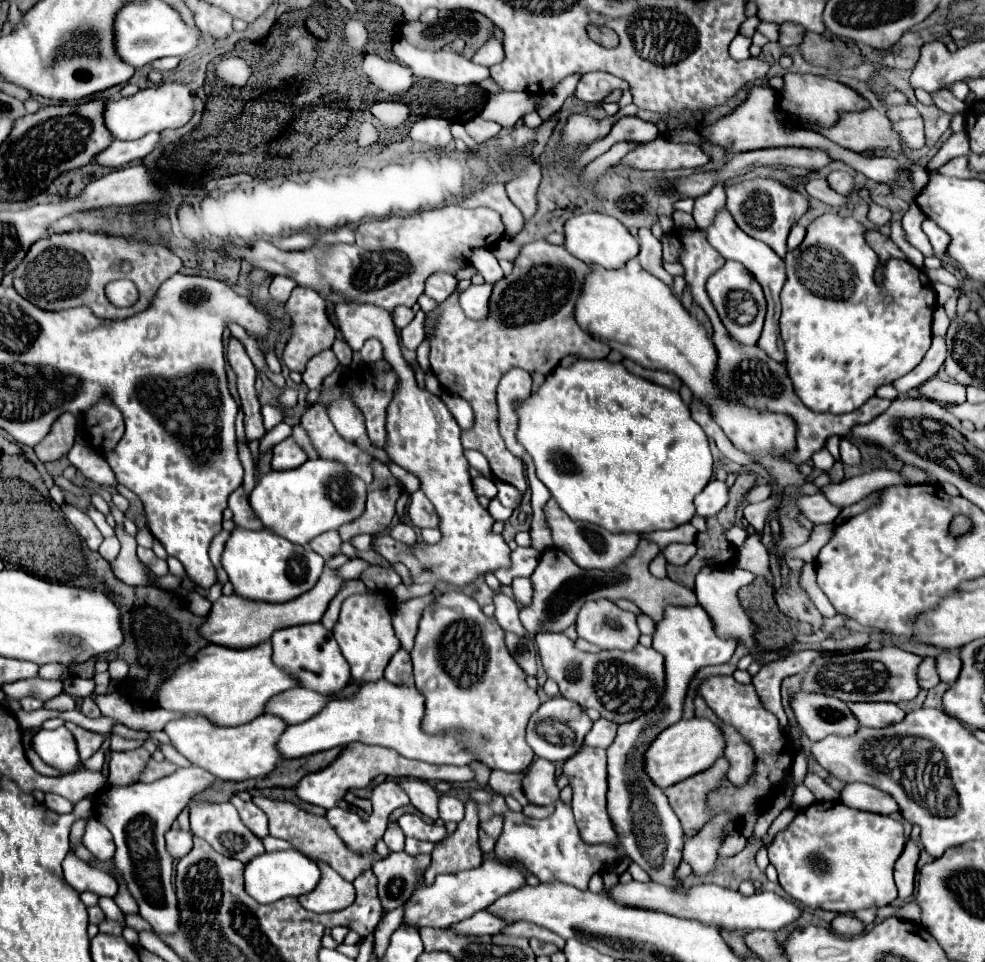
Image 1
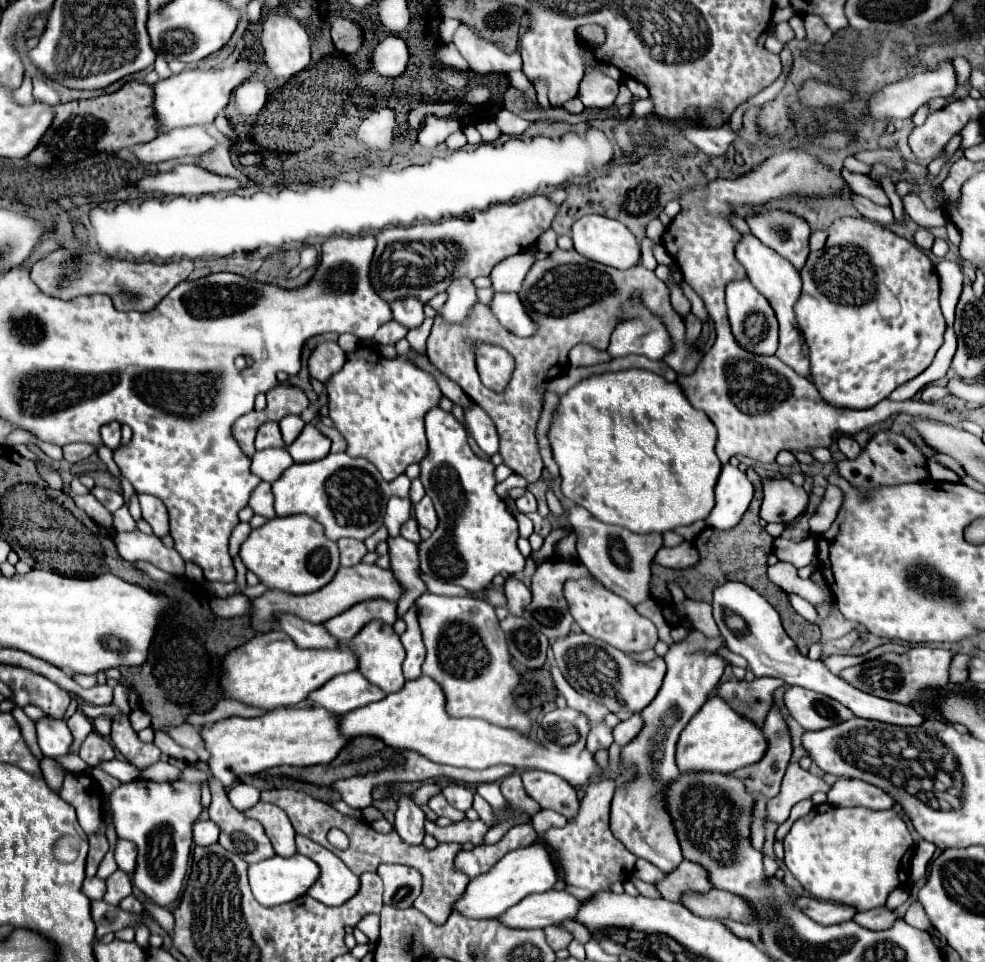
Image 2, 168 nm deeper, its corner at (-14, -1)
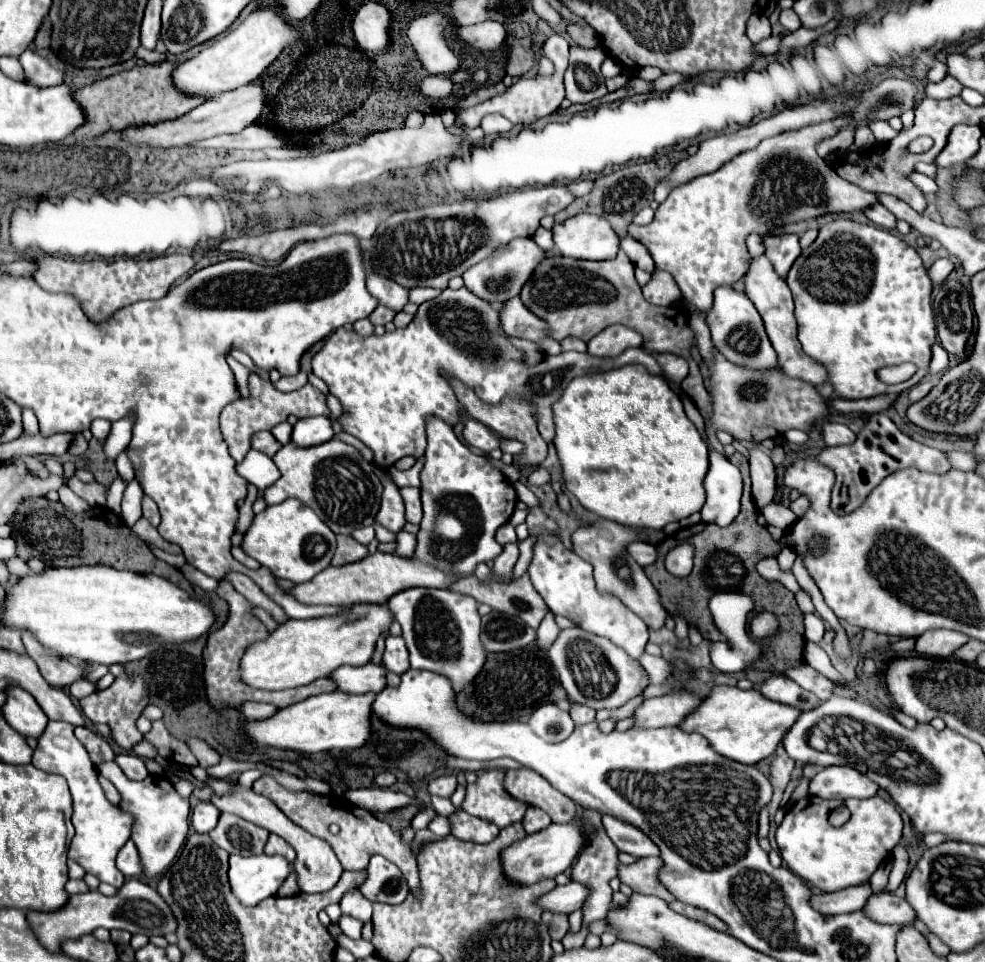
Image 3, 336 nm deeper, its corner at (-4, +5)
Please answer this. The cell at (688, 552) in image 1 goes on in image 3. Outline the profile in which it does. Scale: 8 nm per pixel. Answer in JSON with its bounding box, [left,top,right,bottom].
[626,541,656,567]

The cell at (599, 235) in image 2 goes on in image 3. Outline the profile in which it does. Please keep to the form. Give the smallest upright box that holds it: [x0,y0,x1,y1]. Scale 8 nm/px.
[552,213,620,261]

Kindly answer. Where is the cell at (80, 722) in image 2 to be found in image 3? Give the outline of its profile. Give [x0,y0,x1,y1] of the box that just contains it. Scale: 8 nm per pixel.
[32,721,134,889]

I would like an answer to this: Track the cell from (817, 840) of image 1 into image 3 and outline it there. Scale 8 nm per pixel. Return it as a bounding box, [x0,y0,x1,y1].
[776,795,900,893]

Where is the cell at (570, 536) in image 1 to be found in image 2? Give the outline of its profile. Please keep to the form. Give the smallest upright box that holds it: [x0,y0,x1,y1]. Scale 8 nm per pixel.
[566,505,662,605]

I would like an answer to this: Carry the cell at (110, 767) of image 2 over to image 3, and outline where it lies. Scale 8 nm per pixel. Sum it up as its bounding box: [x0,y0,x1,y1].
[116,753,148,779]

